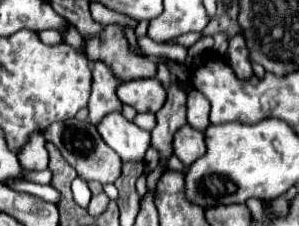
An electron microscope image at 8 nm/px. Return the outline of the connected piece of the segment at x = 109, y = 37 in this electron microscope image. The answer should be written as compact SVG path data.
M116 24L106 26L100 36L90 38L86 42L86 52L90 60L106 62L124 82L156 76L156 60L132 52L122 28Z

